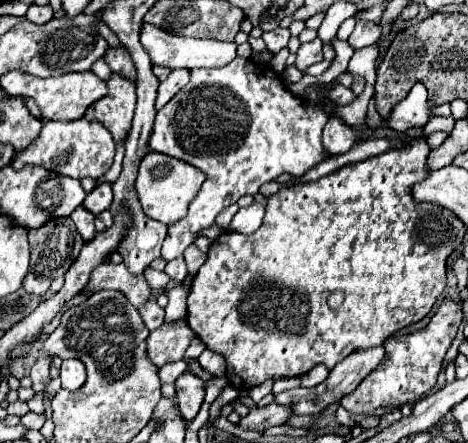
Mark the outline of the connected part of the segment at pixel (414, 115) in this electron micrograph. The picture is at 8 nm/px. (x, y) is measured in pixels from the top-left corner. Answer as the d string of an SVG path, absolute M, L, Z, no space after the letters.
M417 82L413 85L413 89L409 91L409 97L405 97L405 101L401 101L389 121L385 121L385 125L389 125L393 131L405 133L413 127L423 127L431 117L435 115L449 115L449 105L439 105L439 107L429 107L427 105L427 89L422 82Z

